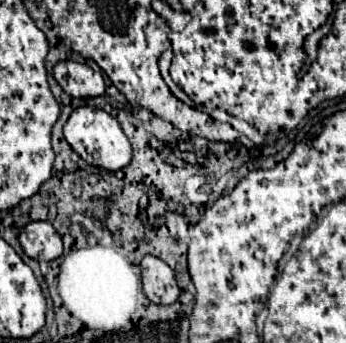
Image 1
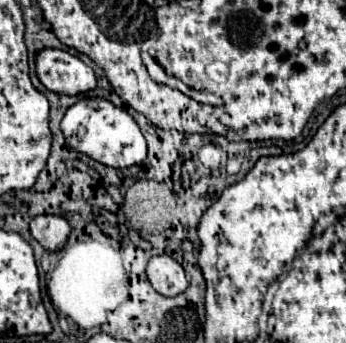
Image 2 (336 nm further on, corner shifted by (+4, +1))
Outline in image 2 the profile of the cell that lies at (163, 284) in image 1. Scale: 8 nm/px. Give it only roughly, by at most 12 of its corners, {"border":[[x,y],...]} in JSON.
{"border":[[153,256],[147,278],[163,296],[189,286],[183,266],[171,256]]}

